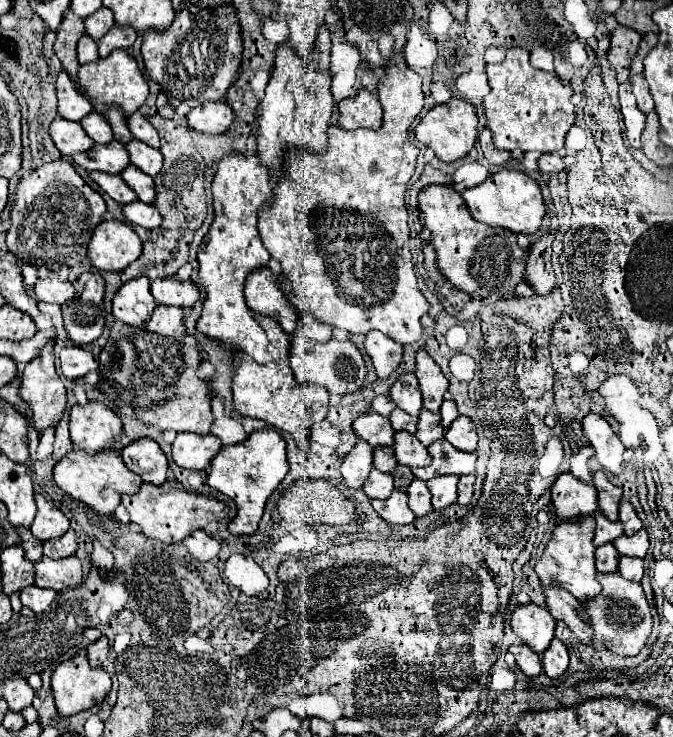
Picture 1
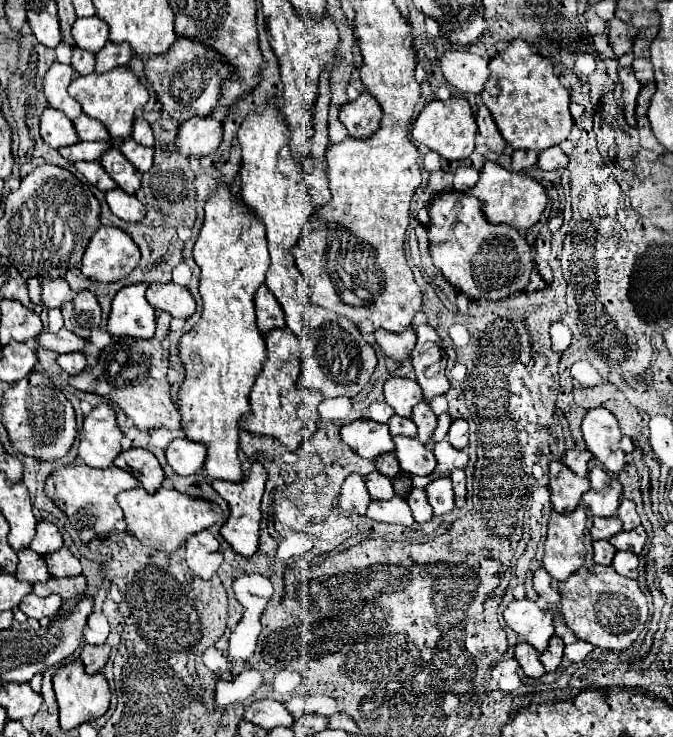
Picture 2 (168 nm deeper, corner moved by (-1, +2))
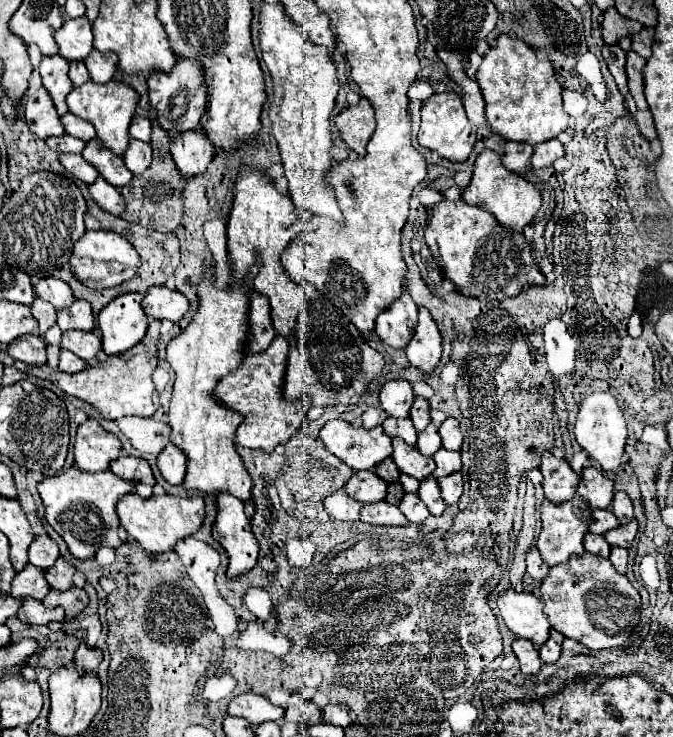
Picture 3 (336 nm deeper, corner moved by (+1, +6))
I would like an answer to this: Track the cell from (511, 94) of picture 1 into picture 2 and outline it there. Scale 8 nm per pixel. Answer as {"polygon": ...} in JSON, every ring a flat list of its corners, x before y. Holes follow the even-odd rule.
{"polygon":[[522,39,512,41,490,61,490,79,482,91,482,101,490,109,500,135,514,149,544,151,552,145,560,145,574,125,568,111,568,89,562,87,552,73,552,63,542,55,534,55,530,45]]}

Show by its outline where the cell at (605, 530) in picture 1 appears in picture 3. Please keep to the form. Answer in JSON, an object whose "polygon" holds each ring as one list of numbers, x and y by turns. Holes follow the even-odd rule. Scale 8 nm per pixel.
{"polygon":[[596,509,596,511,592,513,590,533,602,535,602,533,614,529,614,527,618,527,618,519,616,519,616,515,614,515,612,511,608,511,608,509]]}

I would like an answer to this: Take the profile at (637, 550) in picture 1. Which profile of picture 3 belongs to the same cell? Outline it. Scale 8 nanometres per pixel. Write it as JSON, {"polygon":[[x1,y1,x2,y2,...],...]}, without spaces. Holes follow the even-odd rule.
{"polygon":[[634,519,630,523,626,523,626,525,620,525,616,529,610,529,608,533,604,533,604,537,606,537,606,541,610,545,620,545,620,547,626,547,628,549,632,545,634,537,636,537,636,531,638,531,638,521]]}

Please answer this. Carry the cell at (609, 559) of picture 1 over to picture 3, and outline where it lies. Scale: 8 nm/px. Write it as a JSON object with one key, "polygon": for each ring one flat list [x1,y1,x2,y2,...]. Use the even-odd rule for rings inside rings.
{"polygon":[[588,533,584,537,584,547,588,553,594,553,598,557,608,557,610,555,610,545,606,543,604,535,594,535,594,533]]}

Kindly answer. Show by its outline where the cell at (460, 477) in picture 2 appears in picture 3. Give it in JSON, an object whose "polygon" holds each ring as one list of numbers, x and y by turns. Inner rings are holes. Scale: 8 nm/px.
{"polygon":[[456,471,454,475,446,475,438,479,440,489,442,489,442,497,448,505,458,503,458,499,462,497,462,475,460,471]]}

